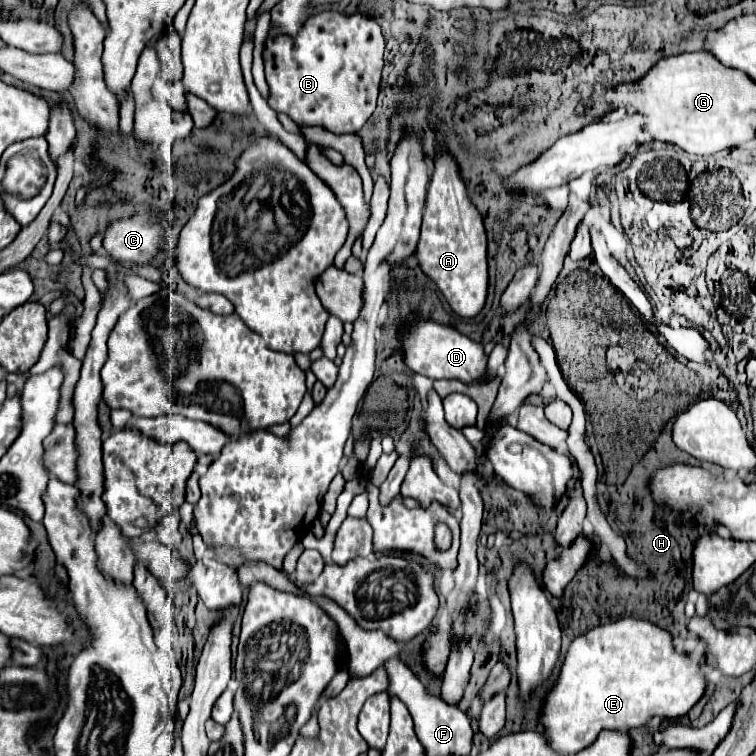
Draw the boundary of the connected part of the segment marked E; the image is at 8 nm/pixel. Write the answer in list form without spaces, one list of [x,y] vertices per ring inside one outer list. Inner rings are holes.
[[[624,617],[614,623],[598,625],[570,643],[560,667],[560,675],[544,697],[538,723],[542,723],[544,735],[552,743],[552,749],[562,755],[572,755],[592,745],[598,733],[604,729],[630,731],[634,727],[642,727],[654,715],[672,719],[686,715],[702,697],[706,687],[706,677],[700,673],[702,661],[704,659],[692,663],[684,653],[676,653],[670,633],[652,625],[650,621]]]

